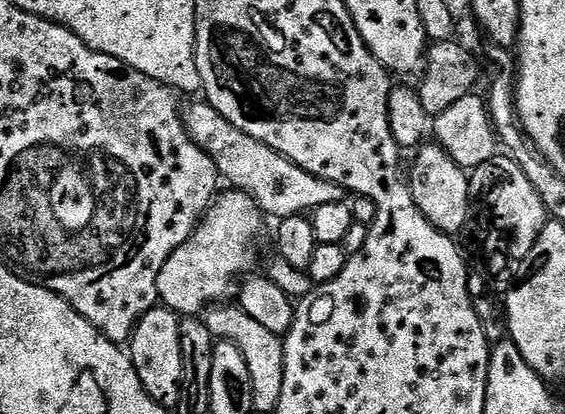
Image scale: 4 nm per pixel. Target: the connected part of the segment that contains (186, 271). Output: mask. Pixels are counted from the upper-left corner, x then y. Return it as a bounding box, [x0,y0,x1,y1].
[157,189,265,317]

